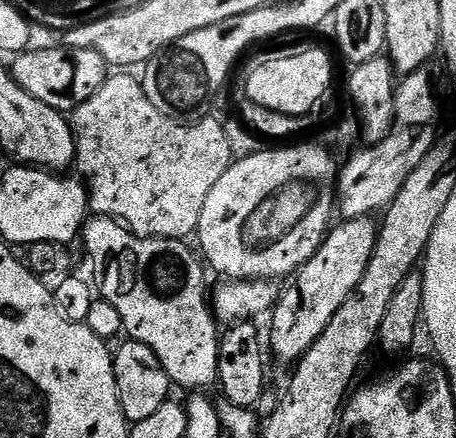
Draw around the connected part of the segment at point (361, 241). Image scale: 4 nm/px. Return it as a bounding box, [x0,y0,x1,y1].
[270,216,378,362]

